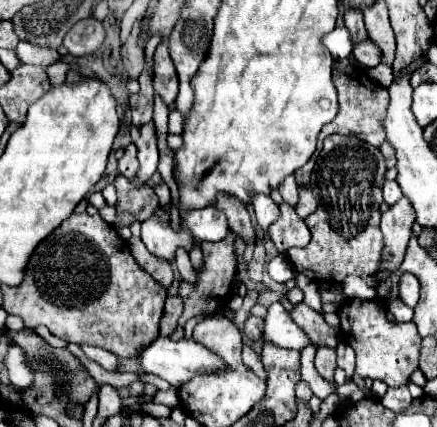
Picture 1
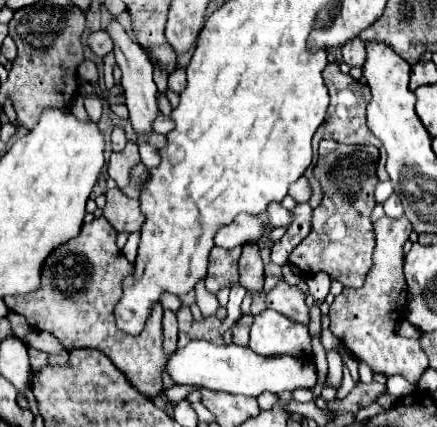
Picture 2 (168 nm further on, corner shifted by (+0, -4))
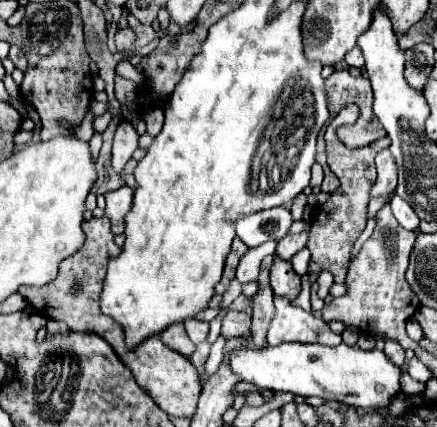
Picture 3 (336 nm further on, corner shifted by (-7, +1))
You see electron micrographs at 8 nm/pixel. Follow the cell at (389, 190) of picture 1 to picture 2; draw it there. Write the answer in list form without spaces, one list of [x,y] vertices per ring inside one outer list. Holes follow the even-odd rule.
[[[391,194],[385,202],[383,202],[383,208],[385,208],[385,214],[389,218],[397,218],[403,214],[403,204],[401,204],[401,198],[397,194]]]

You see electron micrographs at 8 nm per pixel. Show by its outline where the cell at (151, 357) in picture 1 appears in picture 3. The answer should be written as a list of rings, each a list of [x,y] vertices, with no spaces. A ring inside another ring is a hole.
[[[282,343],[278,347],[254,349],[246,345],[230,355],[230,367],[236,373],[262,389],[294,393],[302,397],[320,397],[362,409],[388,409],[392,399],[402,391],[402,367],[394,365],[384,351],[364,351],[358,345],[340,343],[338,347]]]

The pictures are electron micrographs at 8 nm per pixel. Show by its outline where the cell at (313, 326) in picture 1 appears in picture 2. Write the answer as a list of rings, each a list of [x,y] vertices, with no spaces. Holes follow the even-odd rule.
[[[279,284],[267,294],[267,308],[281,312],[293,322],[309,326],[309,308],[305,304],[305,294],[297,290],[297,286]]]

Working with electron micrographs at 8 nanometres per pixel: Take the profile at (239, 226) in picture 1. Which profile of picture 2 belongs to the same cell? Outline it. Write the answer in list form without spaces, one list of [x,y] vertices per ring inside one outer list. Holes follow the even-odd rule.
[[[255,242],[243,244],[243,254],[239,258],[239,282],[247,290],[263,288],[263,260]]]

